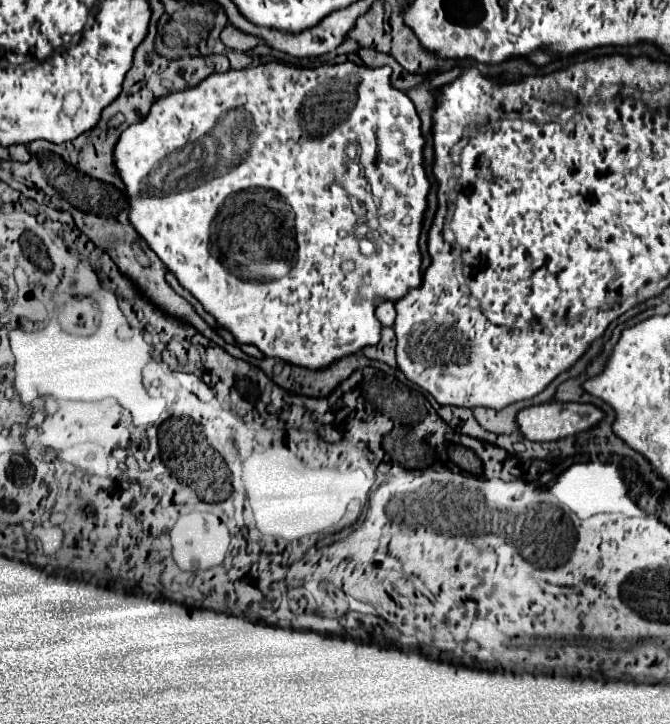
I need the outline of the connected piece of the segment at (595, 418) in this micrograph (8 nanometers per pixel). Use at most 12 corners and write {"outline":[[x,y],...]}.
{"outline":[[543,403],[517,413],[529,441],[559,441],[591,429],[603,411]]}

